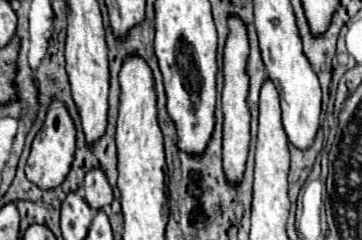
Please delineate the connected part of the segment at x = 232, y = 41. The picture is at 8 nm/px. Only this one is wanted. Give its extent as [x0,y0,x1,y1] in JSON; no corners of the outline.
[223,17,249,185]

